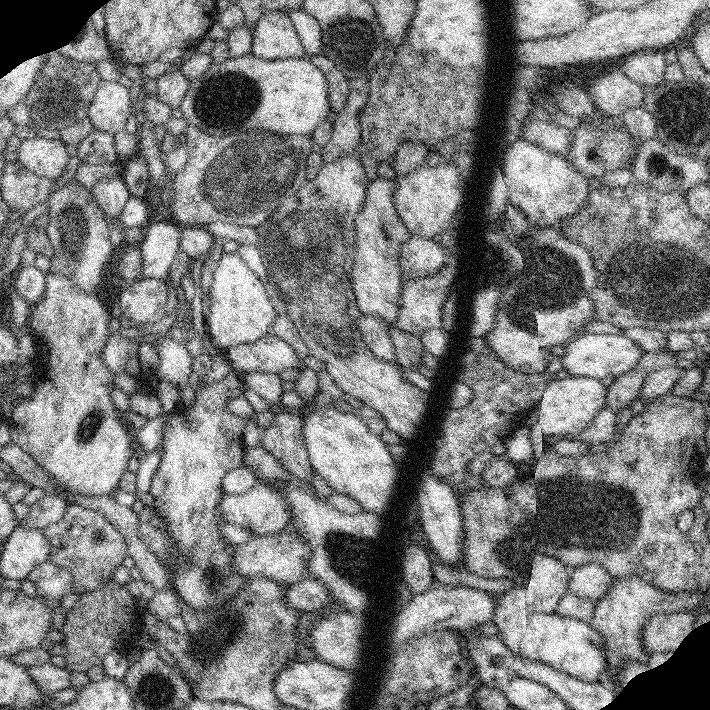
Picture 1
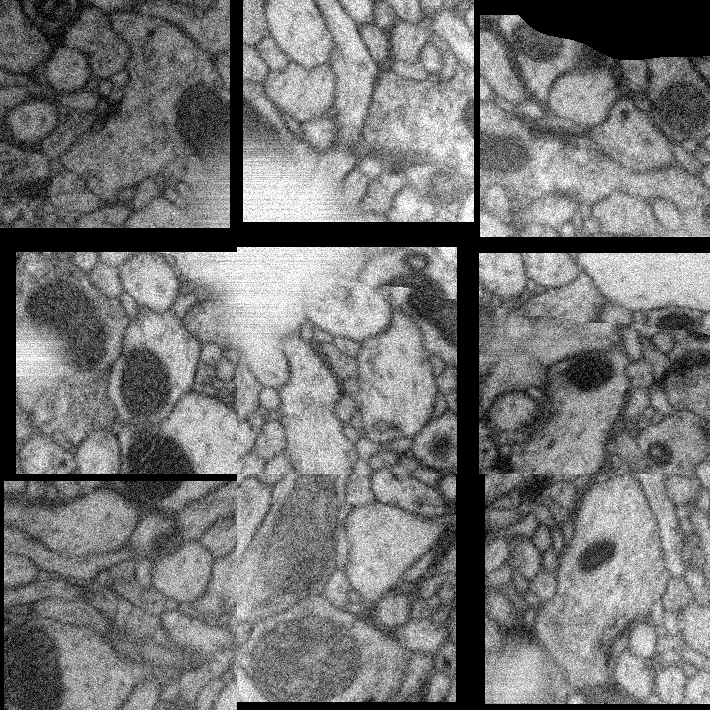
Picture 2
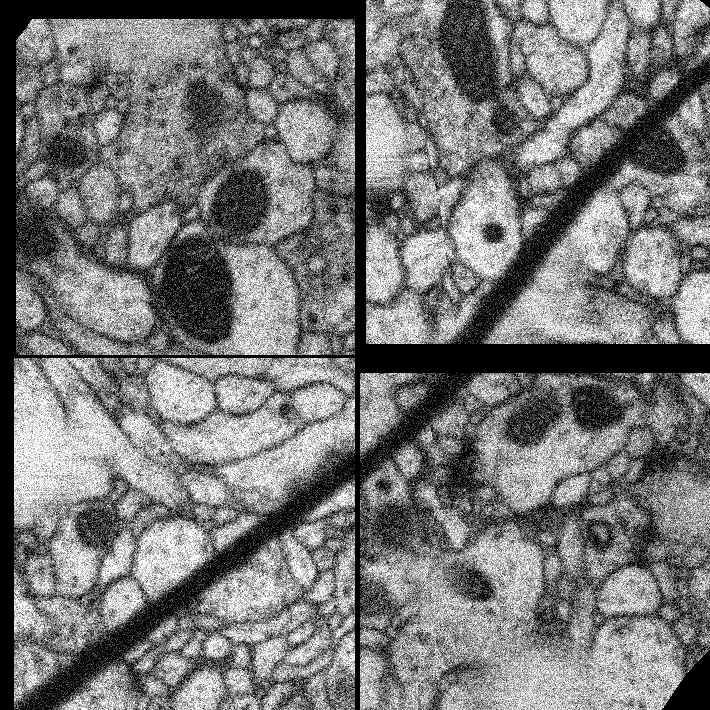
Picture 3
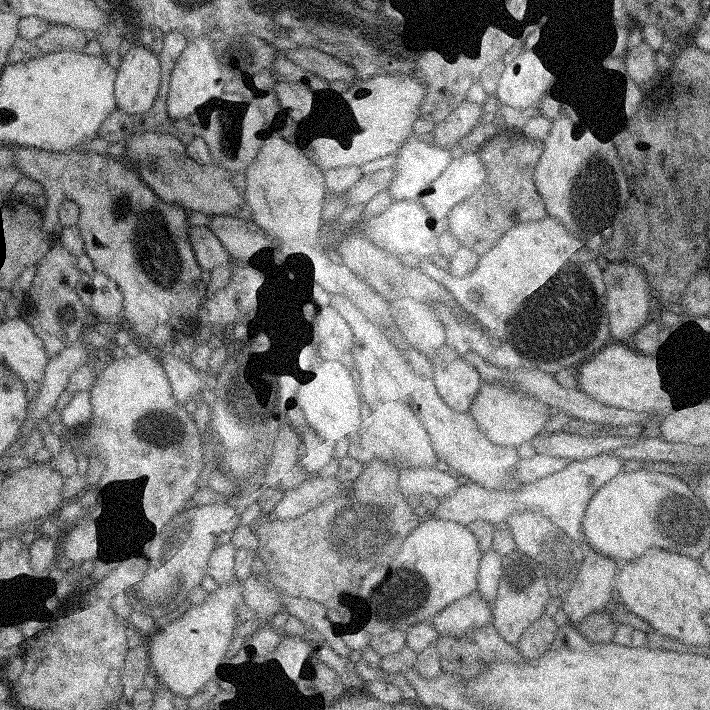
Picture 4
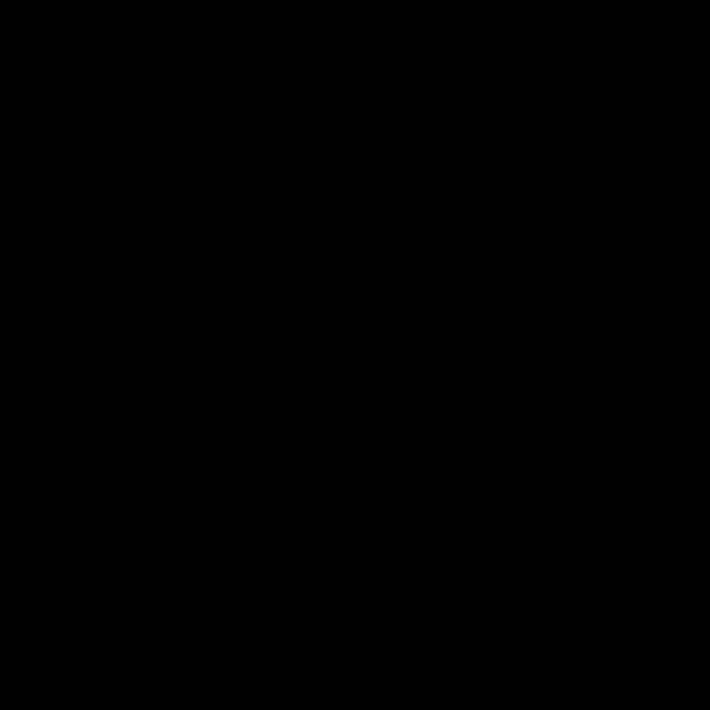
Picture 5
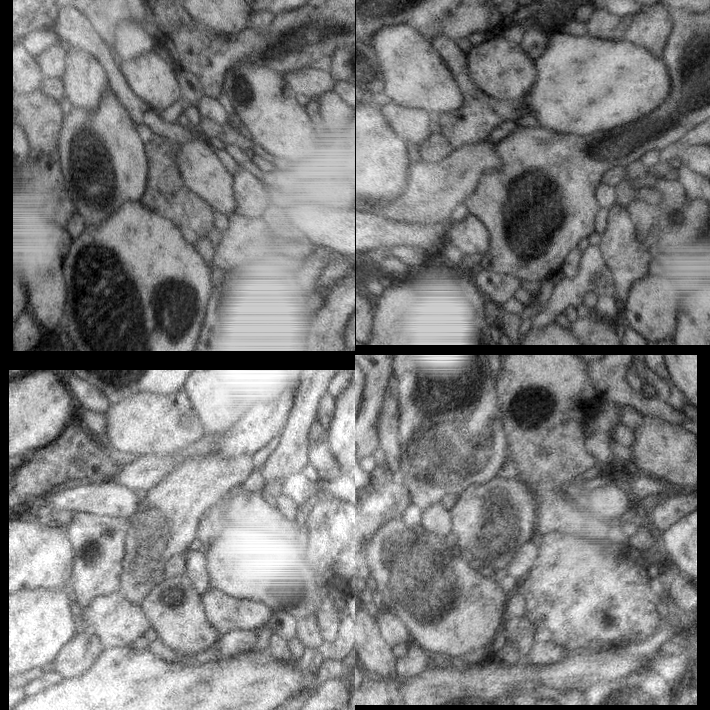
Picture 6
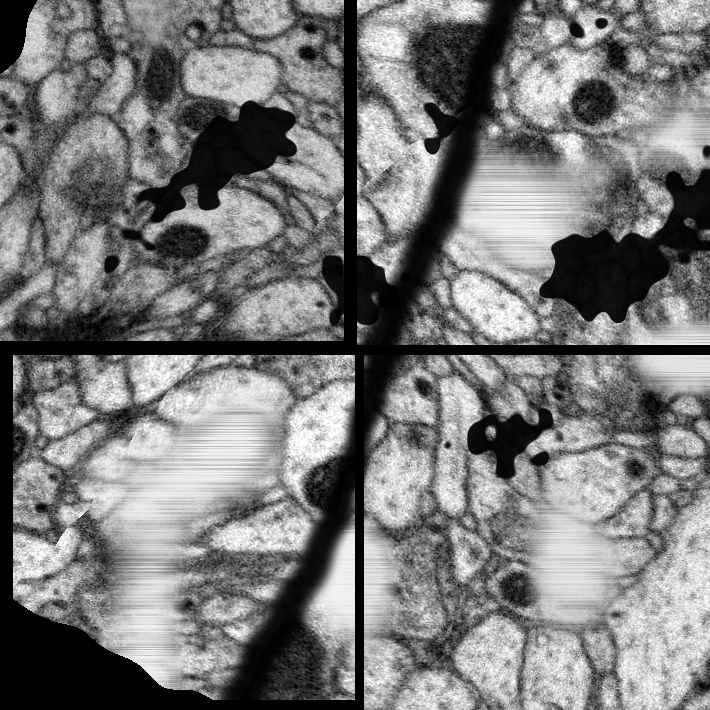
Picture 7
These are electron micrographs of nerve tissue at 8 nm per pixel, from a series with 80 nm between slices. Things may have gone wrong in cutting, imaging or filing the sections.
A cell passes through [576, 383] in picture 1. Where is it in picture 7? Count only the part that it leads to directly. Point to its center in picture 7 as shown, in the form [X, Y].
[163, 361]

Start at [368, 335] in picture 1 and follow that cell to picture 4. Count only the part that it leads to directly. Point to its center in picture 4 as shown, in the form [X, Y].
[417, 324]

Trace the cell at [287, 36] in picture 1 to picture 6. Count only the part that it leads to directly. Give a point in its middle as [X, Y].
[226, 613]

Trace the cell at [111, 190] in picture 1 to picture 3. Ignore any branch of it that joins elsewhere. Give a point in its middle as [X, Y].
[319, 640]

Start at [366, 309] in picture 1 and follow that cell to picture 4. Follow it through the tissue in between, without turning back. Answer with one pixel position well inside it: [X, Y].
[457, 440]

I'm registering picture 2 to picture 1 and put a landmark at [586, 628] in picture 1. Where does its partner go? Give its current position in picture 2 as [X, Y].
[277, 35]

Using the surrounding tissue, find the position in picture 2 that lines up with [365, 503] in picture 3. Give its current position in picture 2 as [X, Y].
[417, 527]

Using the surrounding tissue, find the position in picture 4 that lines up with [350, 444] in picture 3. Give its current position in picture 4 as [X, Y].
[373, 341]

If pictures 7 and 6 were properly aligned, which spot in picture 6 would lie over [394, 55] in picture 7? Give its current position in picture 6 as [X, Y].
[516, 159]

